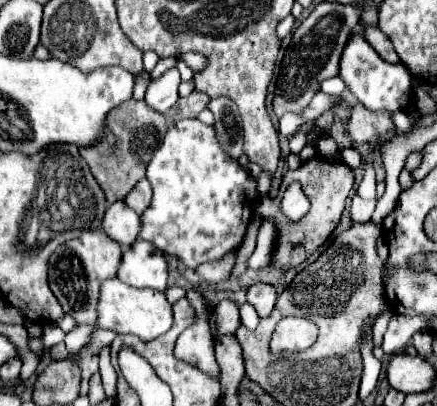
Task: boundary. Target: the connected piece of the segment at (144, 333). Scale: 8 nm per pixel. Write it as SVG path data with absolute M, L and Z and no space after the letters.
M112 278L110 282L102 284L102 294L98 302L98 326L106 330L114 330L116 334L134 334L140 340L148 342L158 336L162 336L166 330L170 330L173 323L172 306L164 292L156 290L134 290L132 286L126 286L118 278Z

